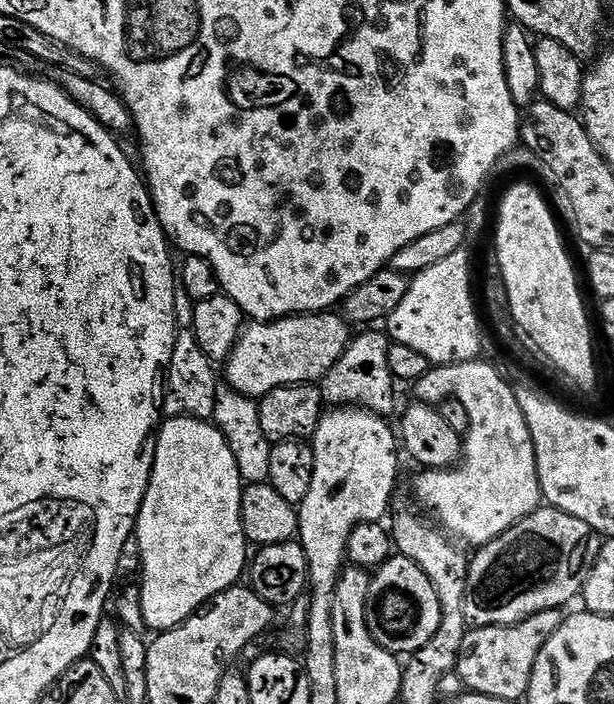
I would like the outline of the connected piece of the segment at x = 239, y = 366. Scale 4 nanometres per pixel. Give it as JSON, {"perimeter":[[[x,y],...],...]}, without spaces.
{"perimeter":[[[293,314],[264,322],[268,324],[247,325],[226,361],[227,387],[237,396],[263,398],[287,384],[323,381],[350,348],[347,322],[340,316],[328,315],[332,314]]]}

